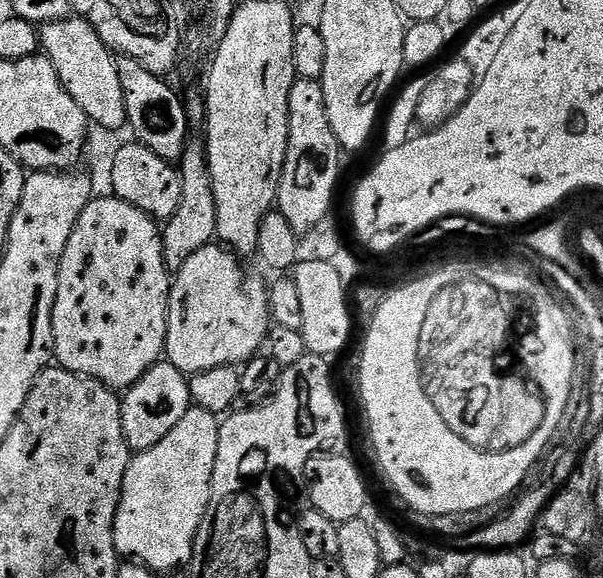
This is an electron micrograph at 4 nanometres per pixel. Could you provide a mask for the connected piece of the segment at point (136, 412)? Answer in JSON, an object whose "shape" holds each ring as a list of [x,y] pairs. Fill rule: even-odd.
{"shape":[[[163,360],[157,362],[152,368],[148,368],[148,372],[144,372],[144,376],[140,376],[140,380],[136,380],[136,384],[132,384],[129,390],[121,395],[121,400],[124,440],[130,445],[131,451],[141,452],[160,444],[160,440],[164,440],[164,436],[168,436],[168,432],[172,432],[172,428],[176,428],[176,424],[180,424],[184,412],[192,409],[190,379],[180,372],[180,368]]]}

